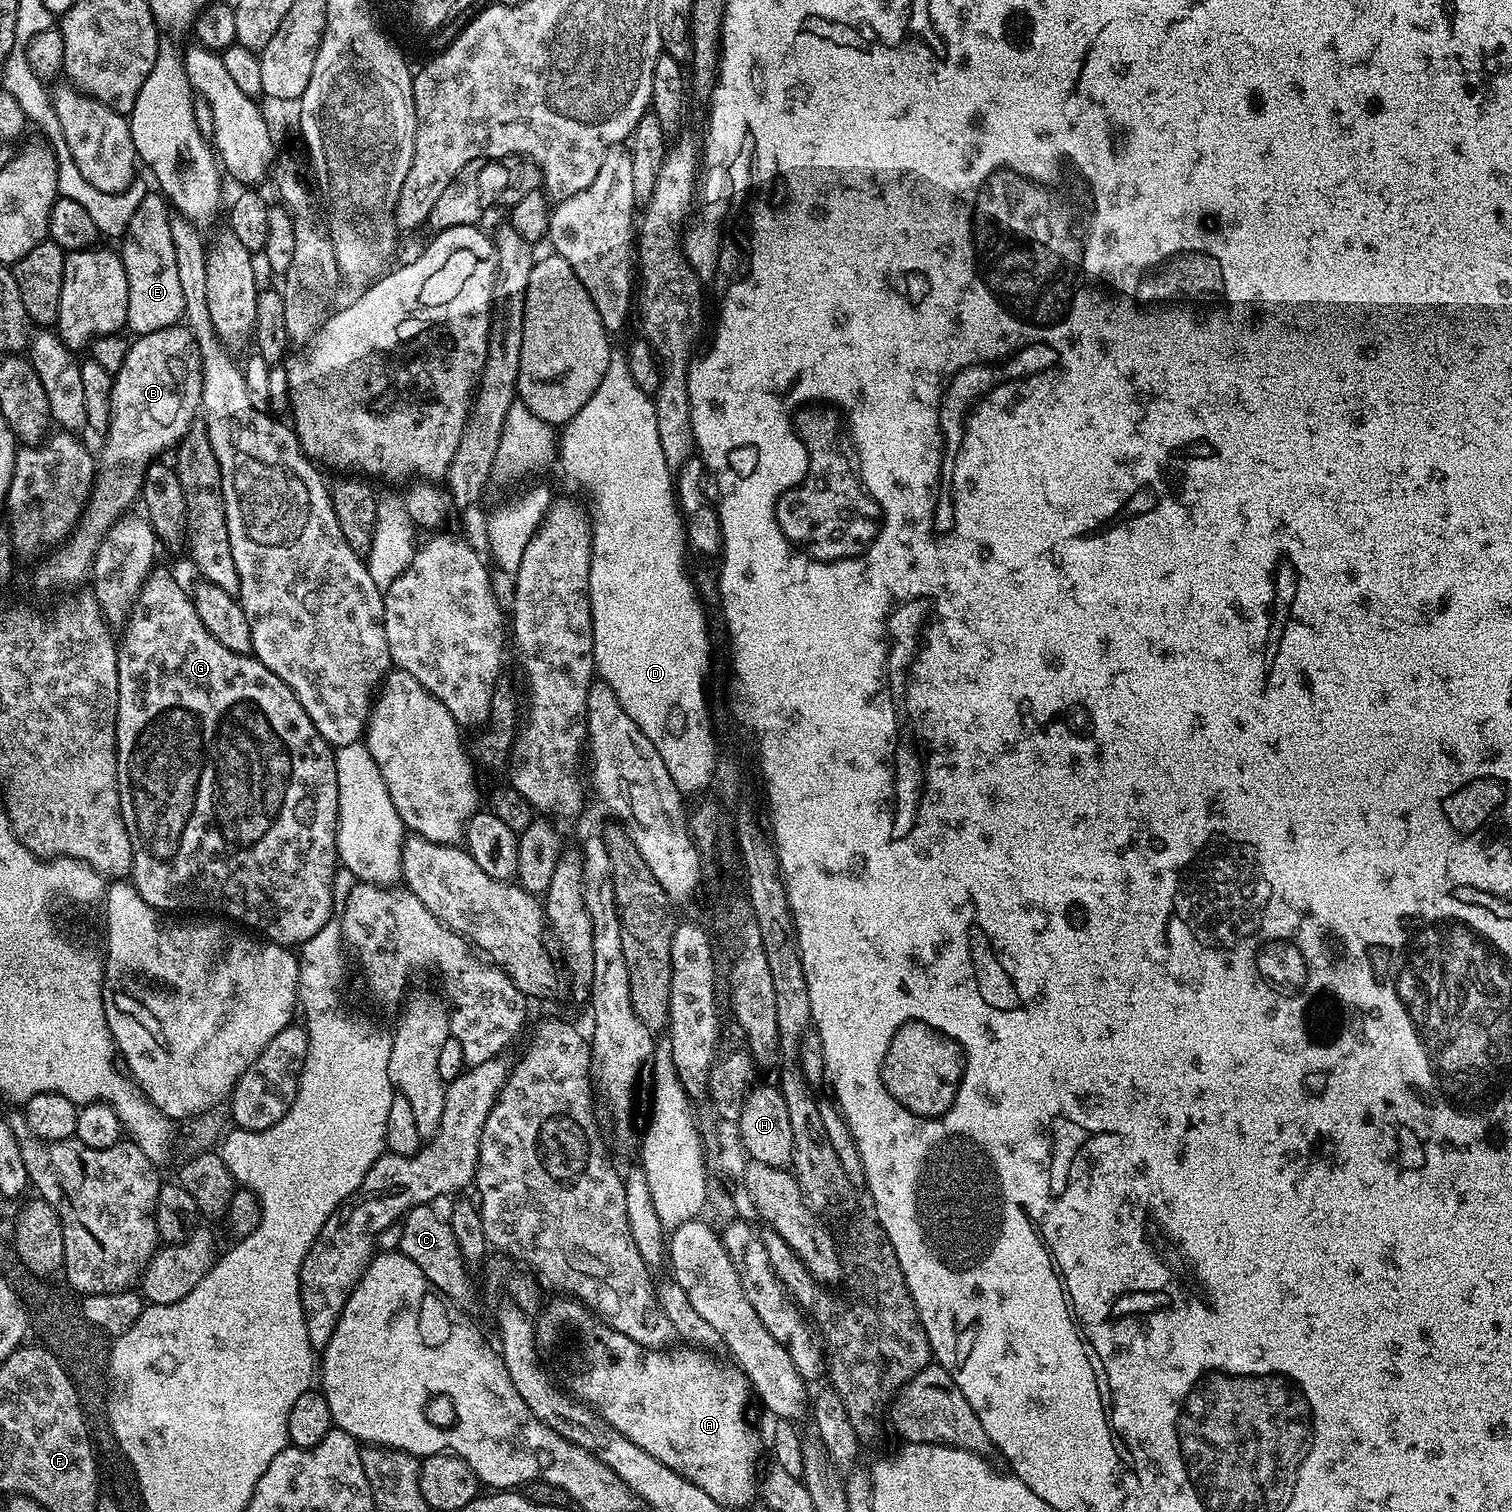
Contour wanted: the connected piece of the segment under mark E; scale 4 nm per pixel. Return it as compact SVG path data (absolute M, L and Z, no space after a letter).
M149 192L140 202L132 220L130 220L120 246L121 260L127 274L127 327L133 329L135 335L153 333L175 327L183 317L185 298L182 296L182 286L179 285L178 266L175 261L174 242L170 233L172 214L168 202L158 192Z

